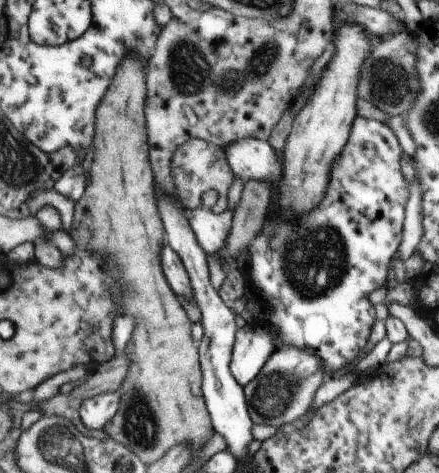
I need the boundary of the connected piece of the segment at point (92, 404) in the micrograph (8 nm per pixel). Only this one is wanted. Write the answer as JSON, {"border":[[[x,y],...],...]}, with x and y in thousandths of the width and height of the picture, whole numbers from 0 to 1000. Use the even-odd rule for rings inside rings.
{"border":[[[278,825],[264,831],[237,831],[200,844],[182,865],[191,896],[210,909],[223,909],[223,901],[237,907],[271,869],[276,833]]]}

